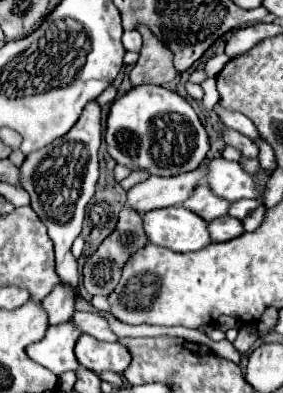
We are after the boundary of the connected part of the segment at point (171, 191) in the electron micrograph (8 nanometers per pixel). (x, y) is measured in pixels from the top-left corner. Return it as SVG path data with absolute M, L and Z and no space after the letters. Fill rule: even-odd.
M205 163L189 171L187 175L175 177L149 177L147 181L131 187L127 191L127 207L139 213L147 213L153 209L165 209L173 205L183 205L183 201L195 189L195 183L205 179Z

